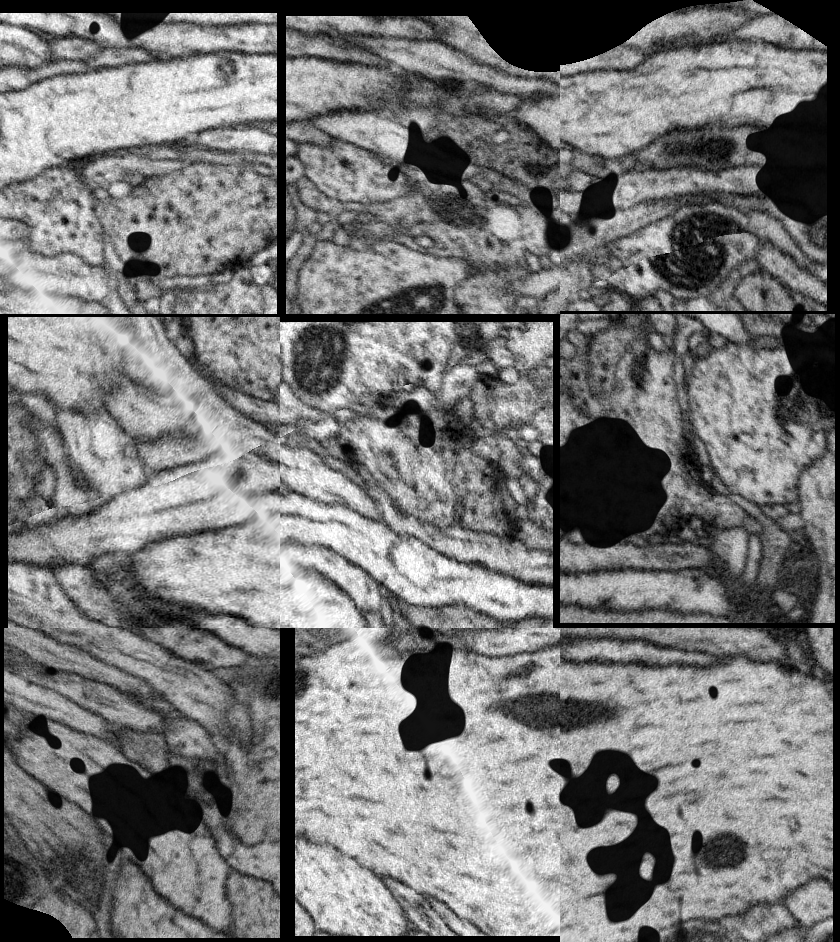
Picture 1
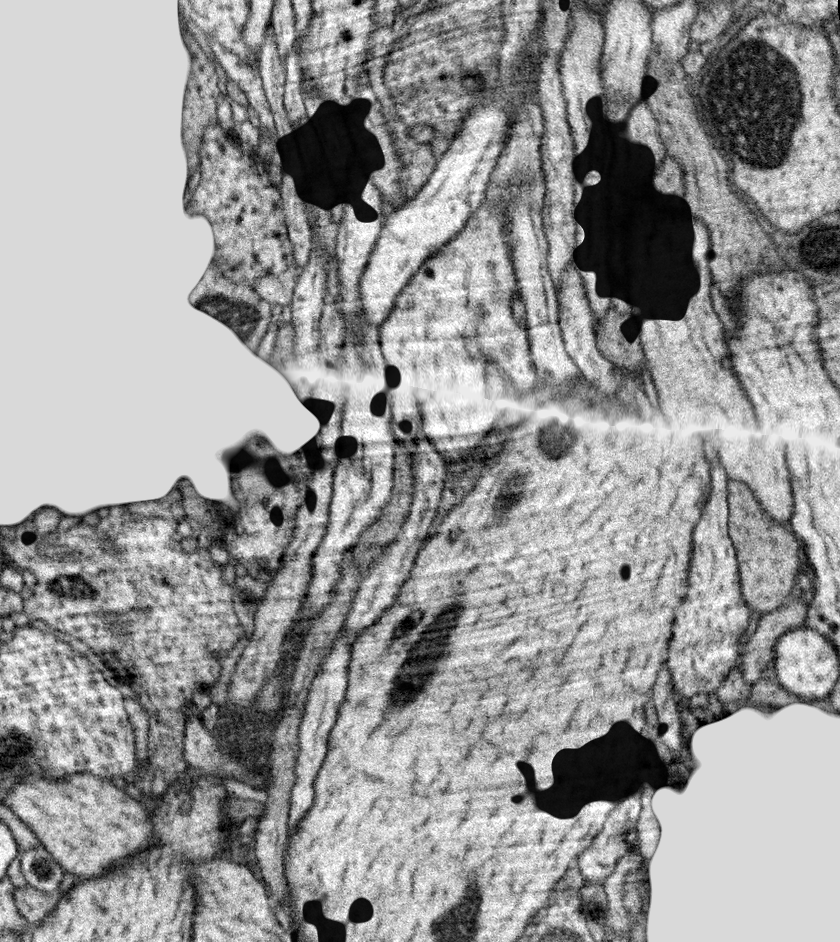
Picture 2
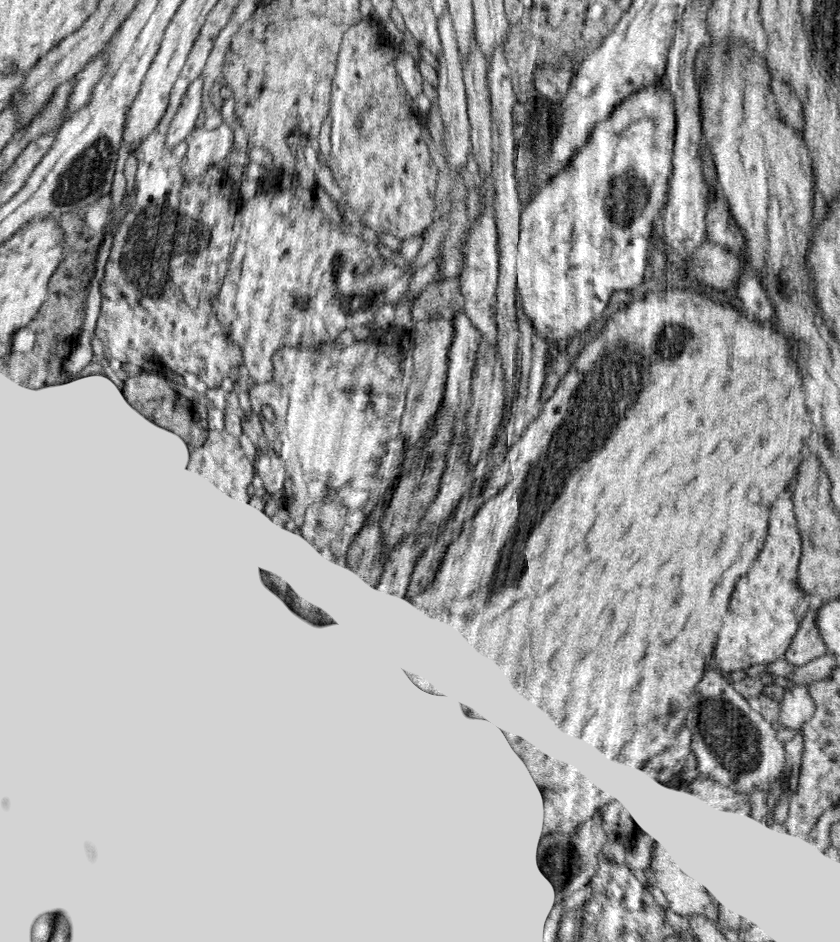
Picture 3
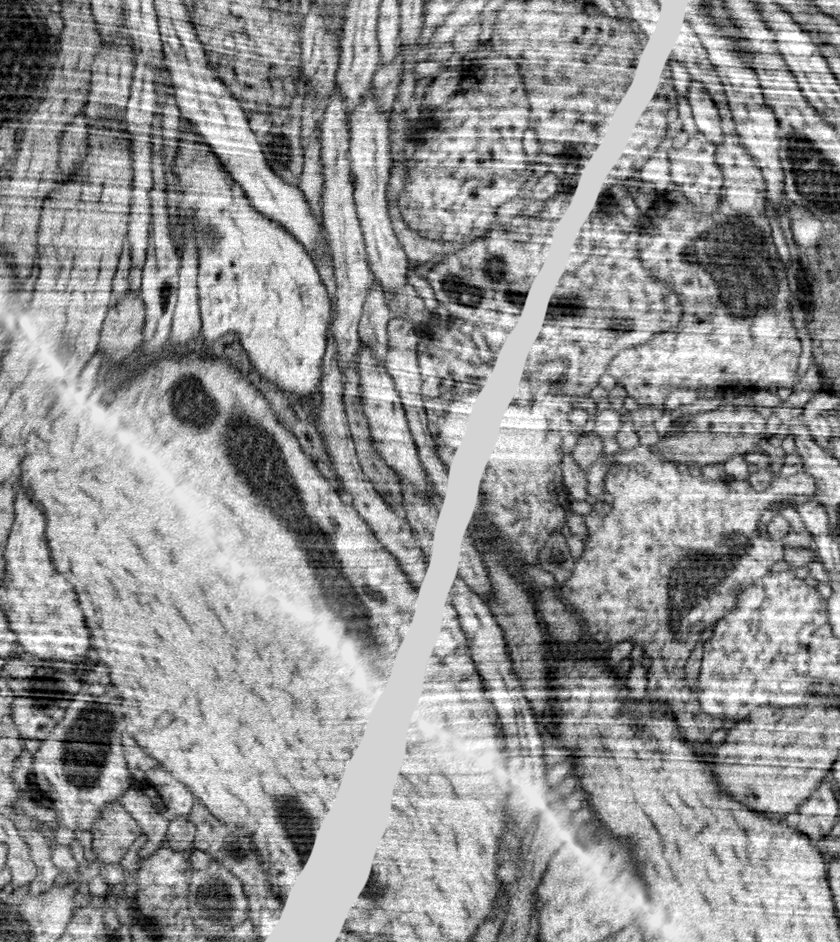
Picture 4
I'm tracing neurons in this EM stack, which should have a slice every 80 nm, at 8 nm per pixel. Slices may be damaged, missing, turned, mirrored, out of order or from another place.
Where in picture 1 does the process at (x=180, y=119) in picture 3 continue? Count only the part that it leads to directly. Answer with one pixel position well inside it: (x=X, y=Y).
(x=254, y=138)

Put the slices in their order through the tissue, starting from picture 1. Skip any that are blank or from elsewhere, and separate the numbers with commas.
1, 2, 4, 3

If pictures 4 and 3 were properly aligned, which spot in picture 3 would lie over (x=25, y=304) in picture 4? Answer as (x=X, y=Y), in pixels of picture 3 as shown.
(x=824, y=240)

